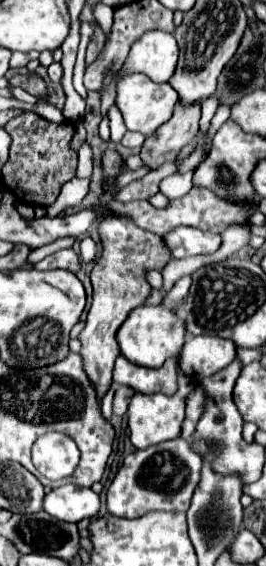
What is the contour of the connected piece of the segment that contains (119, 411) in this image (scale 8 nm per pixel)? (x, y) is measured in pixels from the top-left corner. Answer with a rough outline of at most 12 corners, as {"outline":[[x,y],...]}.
{"outline":[[118,385],[114,393],[114,413],[124,415],[134,391]]}

